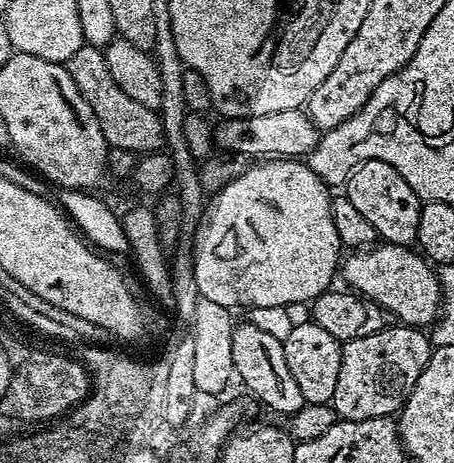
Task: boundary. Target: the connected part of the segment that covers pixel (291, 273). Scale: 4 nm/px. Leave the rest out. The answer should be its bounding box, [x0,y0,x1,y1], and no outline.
[194,156,344,311]

